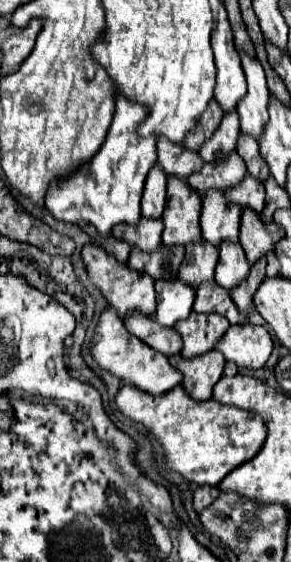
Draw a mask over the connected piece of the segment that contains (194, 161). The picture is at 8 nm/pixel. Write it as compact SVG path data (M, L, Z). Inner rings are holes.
M158 140L158 162L166 174L174 174L178 178L198 172L204 164L198 152L188 152L184 144L168 144L168 140Z

